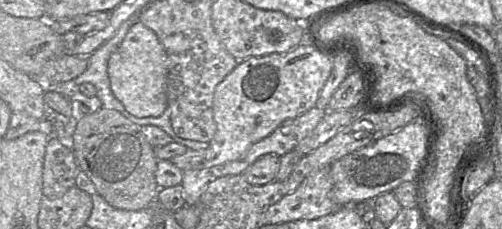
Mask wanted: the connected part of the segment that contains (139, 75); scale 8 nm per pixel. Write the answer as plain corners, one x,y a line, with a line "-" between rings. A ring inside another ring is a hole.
142,23
133,24
107,67
110,88
125,110
138,118
159,117
167,108
167,56
156,34

